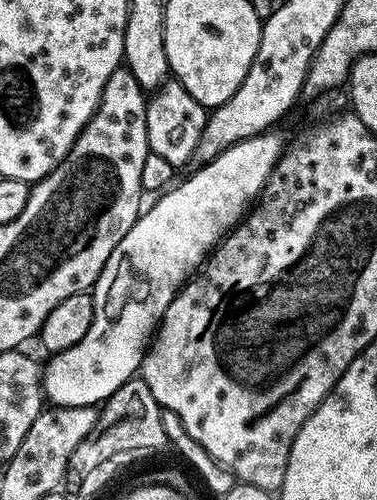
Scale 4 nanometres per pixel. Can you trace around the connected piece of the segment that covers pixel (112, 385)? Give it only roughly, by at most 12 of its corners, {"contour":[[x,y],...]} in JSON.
{"contour":[[245,138],[117,242],[92,324],[42,369],[89,408],[142,369],[169,302],[285,151]]}

